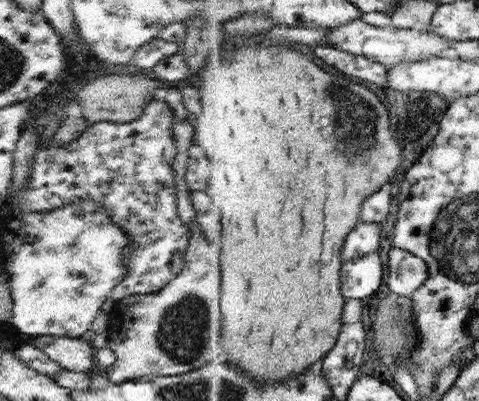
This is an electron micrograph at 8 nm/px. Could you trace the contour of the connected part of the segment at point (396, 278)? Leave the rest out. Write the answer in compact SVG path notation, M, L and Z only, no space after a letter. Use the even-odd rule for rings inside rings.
M393 246L389 253L387 285L392 293L411 297L430 278L430 265L402 248Z

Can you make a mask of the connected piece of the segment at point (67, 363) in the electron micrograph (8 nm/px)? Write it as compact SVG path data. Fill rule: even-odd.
M39 335L31 342L63 369L84 372L96 362L96 349L81 337Z

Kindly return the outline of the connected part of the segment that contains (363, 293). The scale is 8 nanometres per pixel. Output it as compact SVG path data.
M378 251L346 261L342 274L347 299L374 296L386 280L384 260Z

